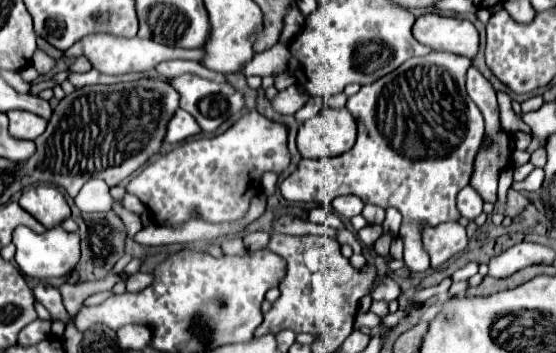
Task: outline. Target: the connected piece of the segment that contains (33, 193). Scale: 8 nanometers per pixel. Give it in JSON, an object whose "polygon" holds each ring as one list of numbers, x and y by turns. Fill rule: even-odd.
{"polygon":[[53,185,29,187,21,195,19,205,25,211,29,211,37,221,41,221,47,229,59,225,63,219,67,219,71,215,71,209,65,201,65,195]]}

